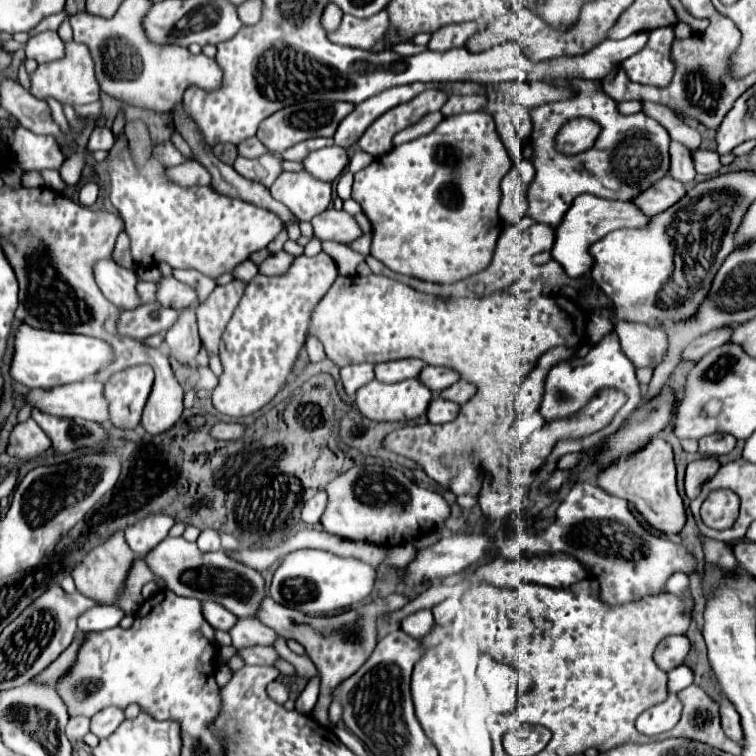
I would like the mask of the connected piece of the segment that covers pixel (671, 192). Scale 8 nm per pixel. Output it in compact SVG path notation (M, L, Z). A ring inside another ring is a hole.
M663 177L659 181L655 181L655 185L651 185L651 189L645 189L643 193L639 193L639 197L635 197L635 203L647 217L661 213L663 209L669 209L671 205L675 205L683 195L685 195L685 185L679 181L673 181L671 177Z

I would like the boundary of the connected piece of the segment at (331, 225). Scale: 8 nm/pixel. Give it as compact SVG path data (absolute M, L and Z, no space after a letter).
M333 207L325 209L321 215L311 219L315 237L321 241L349 243L361 235L357 221L347 211L337 211Z

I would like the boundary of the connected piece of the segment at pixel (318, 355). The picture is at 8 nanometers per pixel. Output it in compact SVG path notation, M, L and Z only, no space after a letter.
M309 337L307 339L307 343L305 343L305 349L307 349L307 355L309 355L309 359L315 363L315 361L321 361L321 359L325 359L325 351L323 351L323 345L319 343L319 339L317 337Z

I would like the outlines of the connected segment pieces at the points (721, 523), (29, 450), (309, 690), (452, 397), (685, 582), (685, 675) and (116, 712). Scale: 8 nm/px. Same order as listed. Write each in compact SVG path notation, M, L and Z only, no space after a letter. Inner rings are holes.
M718 489L712 491L703 502L700 515L707 526L723 530L733 525L739 516L739 508L739 497L733 491Z
M29 419L13 427L7 453L17 459L33 459L43 451L47 451L49 447L51 447L49 437L41 431L41 427L33 419Z
M315 677L315 679L311 679L309 683L307 683L307 687L305 687L305 691L299 695L299 699L295 701L295 709L299 711L299 713L309 713L313 707L315 707L315 703L317 703L317 695L319 695L319 677Z
M457 381L455 385L451 385L451 389L445 389L439 397L445 397L447 401L455 401L457 405L467 403L475 393L475 387L467 381Z
M673 575L669 581L667 581L669 585L667 585L667 589L675 595L675 597L679 597L679 599L687 599L687 597L691 597L691 589L689 589L689 577L687 575Z
M679 665L677 669L669 671L669 673L667 673L667 677L669 677L669 685L673 685L673 689L669 687L669 693L679 693L683 687L687 687L687 685L691 683L693 673L691 673L691 669L689 669L689 667Z
M107 707L91 717L91 733L97 735L99 739L103 739L103 737L111 735L119 727L121 721L125 721L123 711L117 707Z

